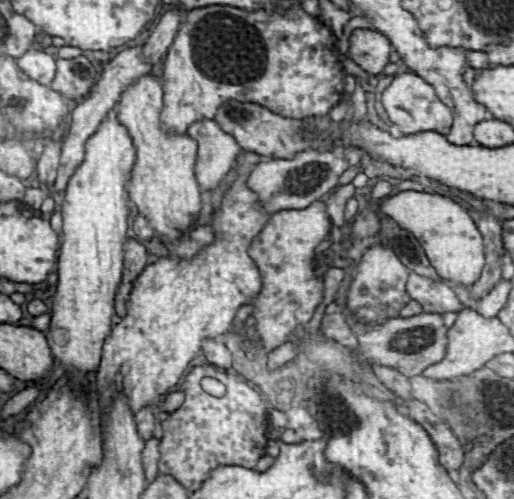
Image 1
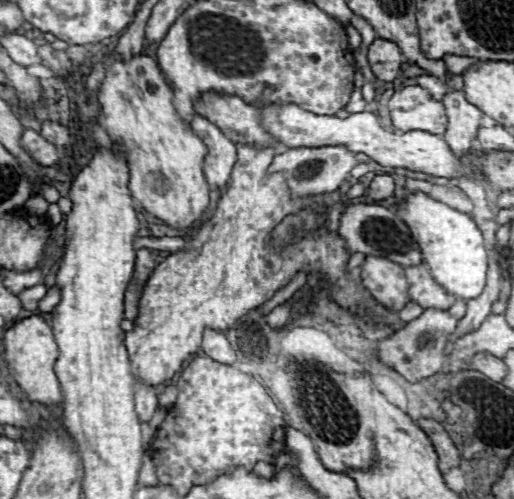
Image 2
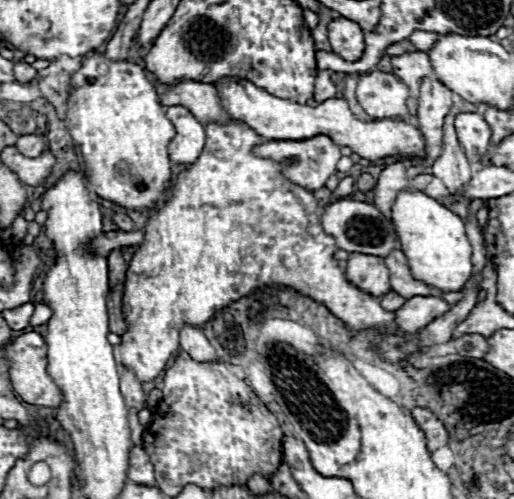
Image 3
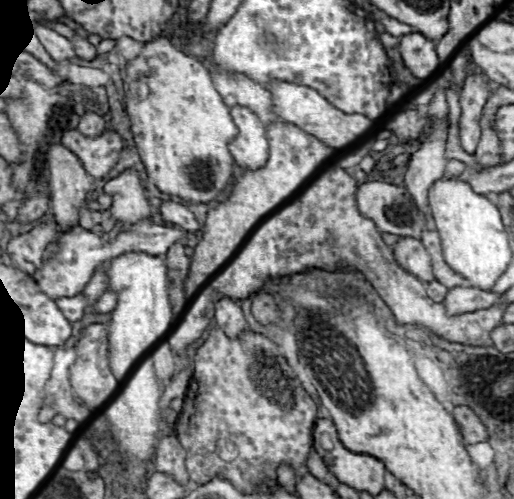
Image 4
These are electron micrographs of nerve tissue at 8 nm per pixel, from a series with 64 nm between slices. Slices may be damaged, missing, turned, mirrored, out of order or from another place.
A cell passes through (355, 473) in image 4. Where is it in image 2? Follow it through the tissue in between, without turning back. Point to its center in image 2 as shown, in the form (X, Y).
(340, 492)

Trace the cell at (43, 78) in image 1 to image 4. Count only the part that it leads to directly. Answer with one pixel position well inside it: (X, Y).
(60, 49)

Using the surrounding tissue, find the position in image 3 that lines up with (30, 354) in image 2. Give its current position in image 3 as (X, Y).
(21, 364)

